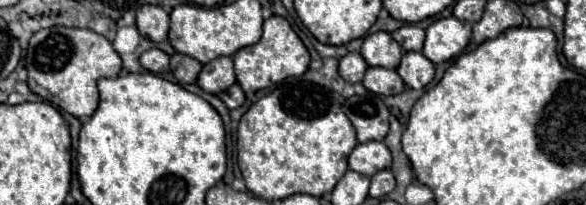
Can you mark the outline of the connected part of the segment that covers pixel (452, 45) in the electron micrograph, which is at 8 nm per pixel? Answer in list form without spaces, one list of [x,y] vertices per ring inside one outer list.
[[[448,17],[448,19],[438,19],[426,29],[426,41],[424,41],[424,55],[432,63],[444,63],[452,57],[458,57],[464,47],[468,45],[472,35],[472,23],[466,23]]]

